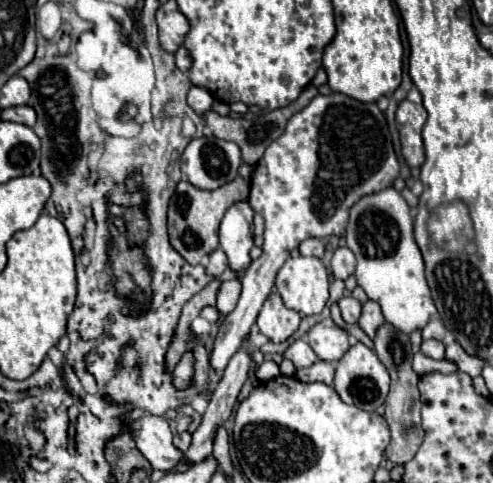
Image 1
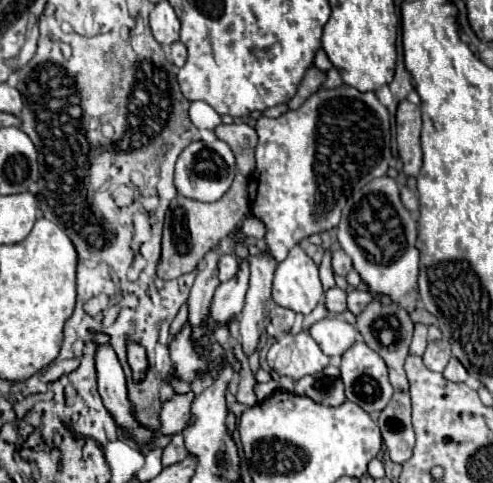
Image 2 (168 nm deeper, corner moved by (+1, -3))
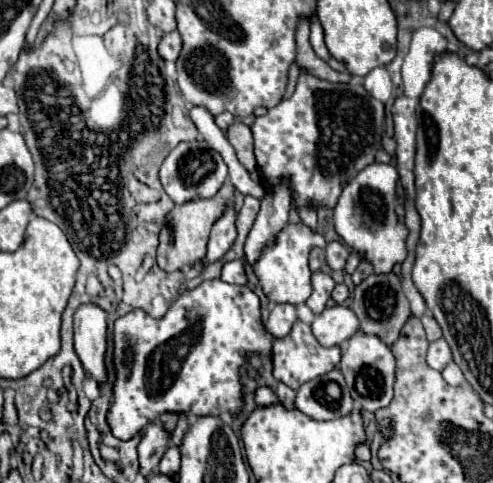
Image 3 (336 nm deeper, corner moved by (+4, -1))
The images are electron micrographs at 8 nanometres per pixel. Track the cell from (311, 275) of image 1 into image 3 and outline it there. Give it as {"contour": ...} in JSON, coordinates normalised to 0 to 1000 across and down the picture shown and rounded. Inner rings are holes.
{"contour":[[[588,460],[580,464],[556,505],[540,509],[527,526],[527,534],[519,538],[519,547],[511,547],[511,559],[535,600],[535,609],[552,621],[552,625],[588,625],[588,629],[613,629],[625,621],[625,613],[633,609],[633,588],[629,588],[629,555],[625,555],[625,526],[637,509],[653,509],[657,493],[653,484],[637,480],[633,472],[625,472],[613,460]]]}

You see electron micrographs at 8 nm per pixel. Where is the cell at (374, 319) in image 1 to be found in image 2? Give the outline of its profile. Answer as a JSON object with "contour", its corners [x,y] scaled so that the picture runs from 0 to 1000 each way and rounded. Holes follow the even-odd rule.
{"contour":[[[708,600],[708,609],[704,609],[704,638],[708,638],[708,646],[728,654],[744,638],[744,625],[753,625],[753,617],[757,617],[753,605]]]}

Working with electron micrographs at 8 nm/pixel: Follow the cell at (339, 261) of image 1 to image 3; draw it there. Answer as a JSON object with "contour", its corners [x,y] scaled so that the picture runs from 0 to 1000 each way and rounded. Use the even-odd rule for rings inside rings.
{"contour":[[[665,501],[665,509],[661,509],[661,542],[673,559],[694,559],[706,526],[710,526],[710,518],[694,501]]]}

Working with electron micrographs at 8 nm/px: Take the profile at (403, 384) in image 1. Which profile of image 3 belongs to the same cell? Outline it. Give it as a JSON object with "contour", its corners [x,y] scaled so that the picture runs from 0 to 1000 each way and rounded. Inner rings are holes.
{"contour":[[[799,563],[751,567],[746,576],[738,576],[738,584],[730,584],[718,596],[710,638],[722,646],[722,654],[730,663],[730,683],[738,683],[742,692],[763,692],[787,716],[795,716],[803,708],[819,667],[832,658],[828,617],[819,613],[815,592],[811,592],[811,576]]]}

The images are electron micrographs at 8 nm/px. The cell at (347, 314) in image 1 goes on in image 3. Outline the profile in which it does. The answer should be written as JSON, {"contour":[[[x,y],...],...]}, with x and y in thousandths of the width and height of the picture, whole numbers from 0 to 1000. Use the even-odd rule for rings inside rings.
{"contour":[[[637,563],[633,567],[633,609],[621,621],[621,634],[637,650],[649,650],[661,638],[673,600],[677,600],[677,580],[657,563]]]}

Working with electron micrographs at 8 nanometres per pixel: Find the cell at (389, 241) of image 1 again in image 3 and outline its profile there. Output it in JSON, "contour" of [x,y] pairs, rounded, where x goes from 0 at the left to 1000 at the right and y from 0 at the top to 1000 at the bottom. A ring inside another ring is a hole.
{"contour":[[[755,335],[746,348],[734,348],[706,381],[694,385],[690,410],[677,427],[677,468],[694,497],[722,518],[730,530],[742,530],[755,542],[763,567],[783,567],[803,542],[824,534],[824,489],[828,476],[807,460],[799,439],[803,431],[803,377],[807,356],[795,340]]]}

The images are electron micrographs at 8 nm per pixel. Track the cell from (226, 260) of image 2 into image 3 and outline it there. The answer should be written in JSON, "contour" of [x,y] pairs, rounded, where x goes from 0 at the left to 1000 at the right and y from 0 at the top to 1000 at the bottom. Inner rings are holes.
{"contour":[[[471,538],[471,542],[454,547],[454,559],[450,559],[446,576],[462,588],[499,588],[503,576],[499,576],[499,559],[495,559],[495,542],[491,538]]]}

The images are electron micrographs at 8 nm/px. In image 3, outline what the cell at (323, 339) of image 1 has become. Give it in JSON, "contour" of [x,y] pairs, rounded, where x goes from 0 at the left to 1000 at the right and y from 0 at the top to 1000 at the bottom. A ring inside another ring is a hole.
{"contour":[[[677,629],[657,646],[641,650],[633,687],[653,716],[690,716],[726,683],[722,650],[694,629]]]}

